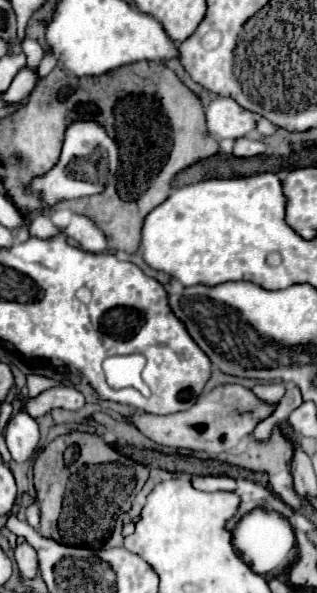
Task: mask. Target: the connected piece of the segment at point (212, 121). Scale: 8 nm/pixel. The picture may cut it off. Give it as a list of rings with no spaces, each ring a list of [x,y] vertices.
[[[216,98],[206,110],[206,124],[218,138],[242,138],[256,128],[256,116],[234,98]]]

